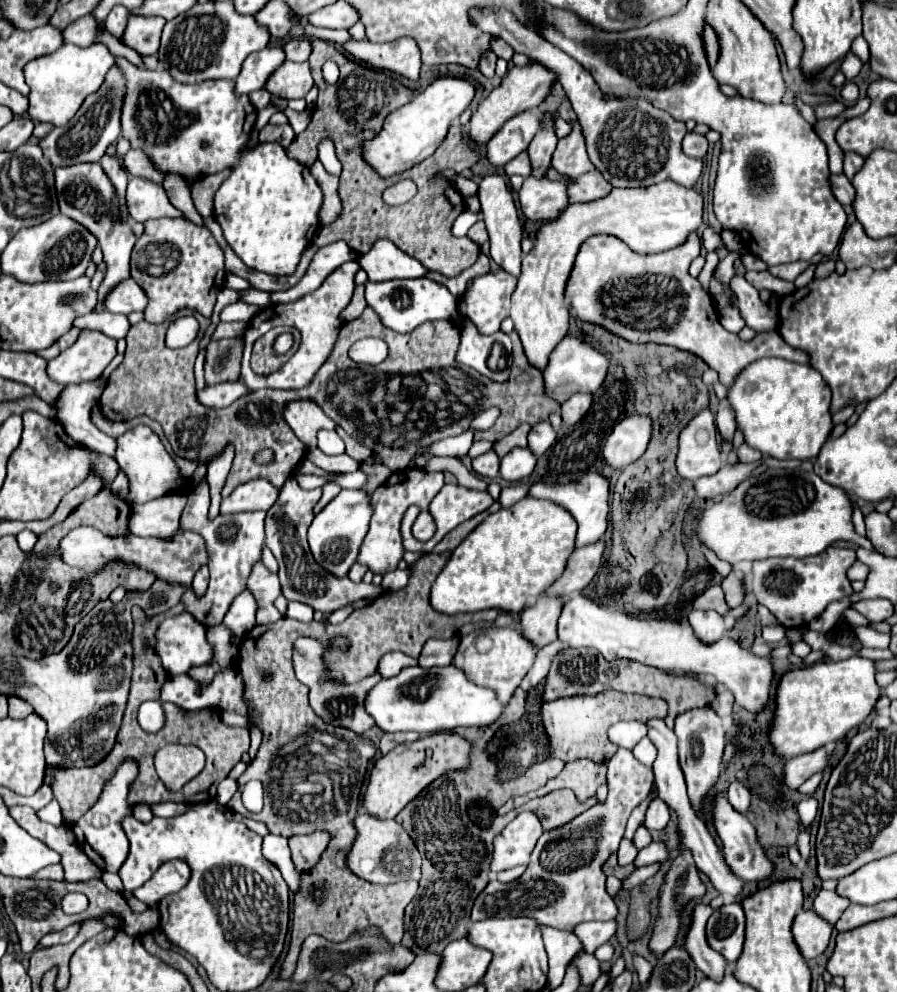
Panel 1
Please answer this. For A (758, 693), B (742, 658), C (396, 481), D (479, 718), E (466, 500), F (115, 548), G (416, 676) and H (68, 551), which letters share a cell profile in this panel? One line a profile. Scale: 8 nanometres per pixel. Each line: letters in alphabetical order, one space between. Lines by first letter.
A B
C
D G
E
F H

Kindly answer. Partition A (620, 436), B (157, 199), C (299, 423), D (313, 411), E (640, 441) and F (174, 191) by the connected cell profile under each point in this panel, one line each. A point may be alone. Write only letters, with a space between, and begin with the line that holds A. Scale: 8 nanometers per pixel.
A E
B
C D
F

